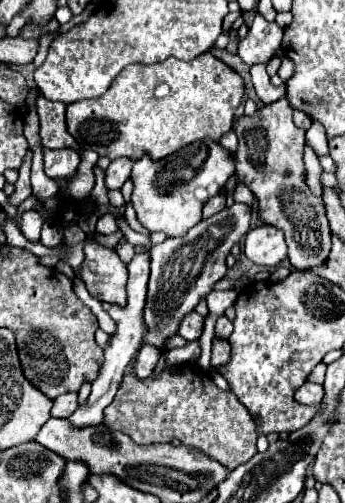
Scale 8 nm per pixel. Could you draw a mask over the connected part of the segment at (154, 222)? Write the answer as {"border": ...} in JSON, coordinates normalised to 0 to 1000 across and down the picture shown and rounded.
{"border":[[[612,278],[559,282],[467,318],[443,318],[432,310],[403,314],[380,342],[391,370],[380,402],[403,441],[432,461],[472,461],[484,473],[536,469],[571,441],[588,437],[583,417],[594,402],[646,378],[675,338],[681,330],[670,306]]]}

